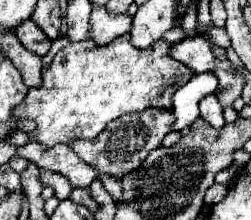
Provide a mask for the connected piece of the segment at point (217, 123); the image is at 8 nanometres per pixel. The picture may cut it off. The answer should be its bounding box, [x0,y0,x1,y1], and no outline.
[200,95,224,129]

